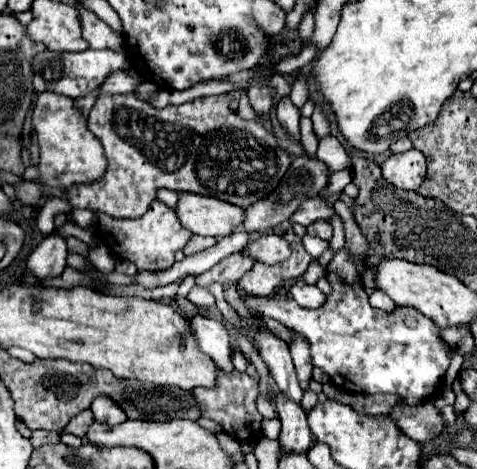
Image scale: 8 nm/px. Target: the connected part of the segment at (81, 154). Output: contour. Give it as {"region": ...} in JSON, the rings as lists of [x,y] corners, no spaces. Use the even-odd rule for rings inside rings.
{"region":[[[40,92],[36,96],[32,124],[40,140],[40,162],[38,162],[40,178],[28,180],[16,186],[16,192],[22,204],[32,204],[32,206],[38,204],[40,182],[52,188],[68,188],[72,184],[92,182],[102,176],[102,172],[106,170],[106,160],[104,160],[100,140],[92,136],[92,132],[86,128],[86,120],[80,116],[78,110],[74,110],[72,98],[56,92]]]}

